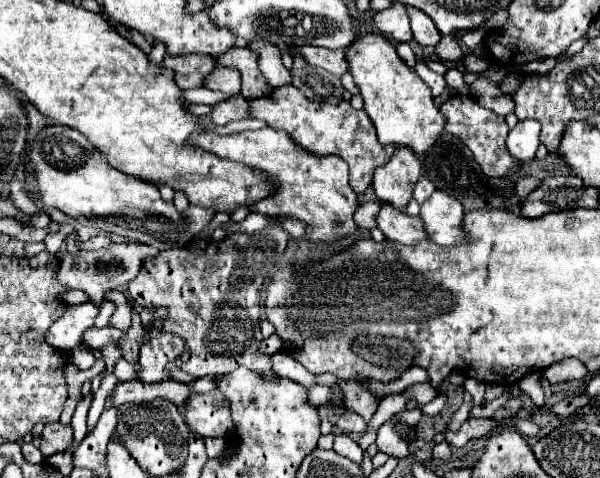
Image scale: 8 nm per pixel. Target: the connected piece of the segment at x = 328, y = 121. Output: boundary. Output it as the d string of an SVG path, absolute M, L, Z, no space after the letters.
M285 85L277 87L271 95L263 99L253 99L253 117L263 119L273 129L287 131L301 147L313 151L315 155L339 155L349 165L349 183L355 193L363 193L371 185L375 167L385 165L395 147L381 147L375 135L375 127L365 111L355 111L349 101L339 101L339 105L313 103L297 87Z

